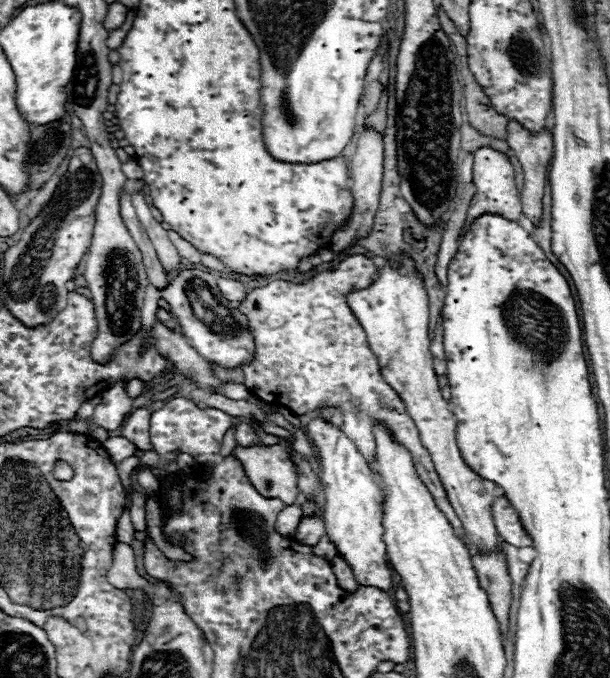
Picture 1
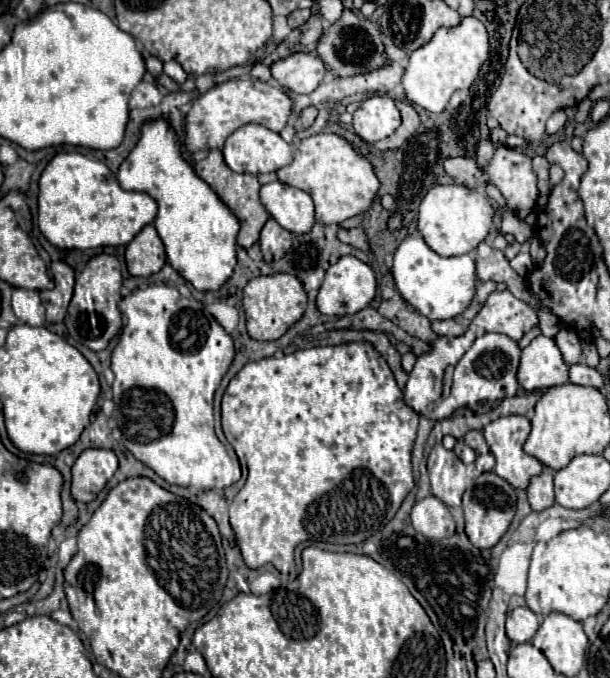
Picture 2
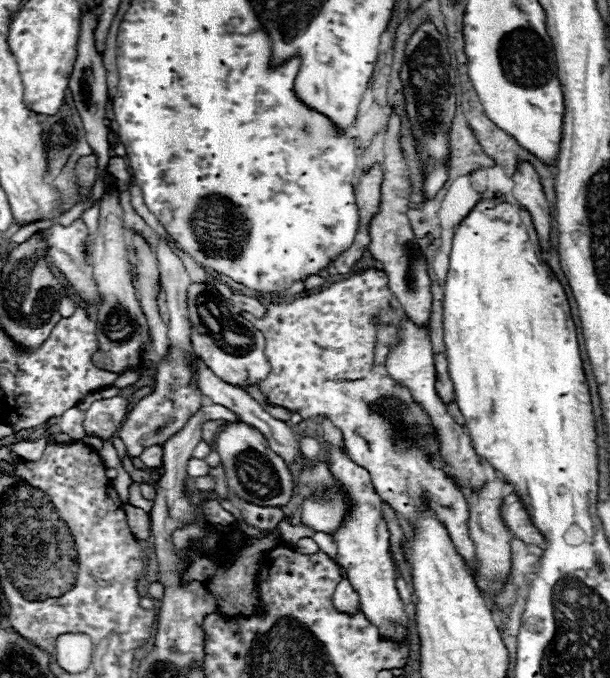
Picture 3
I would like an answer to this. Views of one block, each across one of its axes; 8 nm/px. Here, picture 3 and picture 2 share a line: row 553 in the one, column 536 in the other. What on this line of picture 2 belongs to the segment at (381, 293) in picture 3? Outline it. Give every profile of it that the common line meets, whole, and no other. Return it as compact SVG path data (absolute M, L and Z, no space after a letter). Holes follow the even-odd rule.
M512 414L512 416L502 416L498 420L492 420L490 424L484 426L484 438L486 442L490 444L490 452L494 454L496 458L496 466L494 466L494 472L504 478L510 486L514 488L526 488L530 478L532 476L538 476L542 472L542 462L536 460L534 456L526 454L524 452L524 442L530 434L530 420L526 416L518 416L518 414Z

